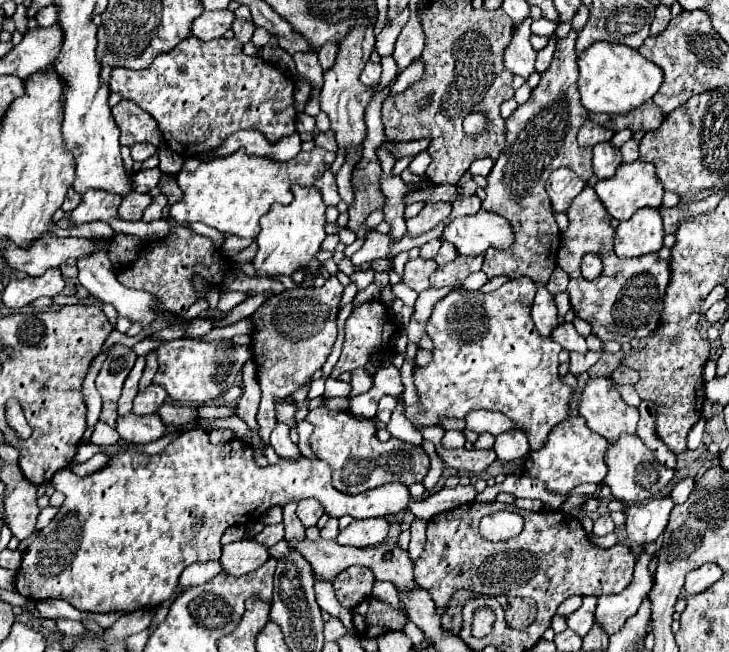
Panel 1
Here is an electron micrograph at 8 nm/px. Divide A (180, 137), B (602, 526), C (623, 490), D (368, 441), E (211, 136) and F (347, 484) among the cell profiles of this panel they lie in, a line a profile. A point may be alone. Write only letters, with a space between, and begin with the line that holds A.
A E
B
C
D F

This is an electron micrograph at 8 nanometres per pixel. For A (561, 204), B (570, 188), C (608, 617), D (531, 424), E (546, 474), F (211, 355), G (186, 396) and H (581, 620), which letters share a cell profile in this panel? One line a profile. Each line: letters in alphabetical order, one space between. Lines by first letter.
A B
C
D
E
F G
H

